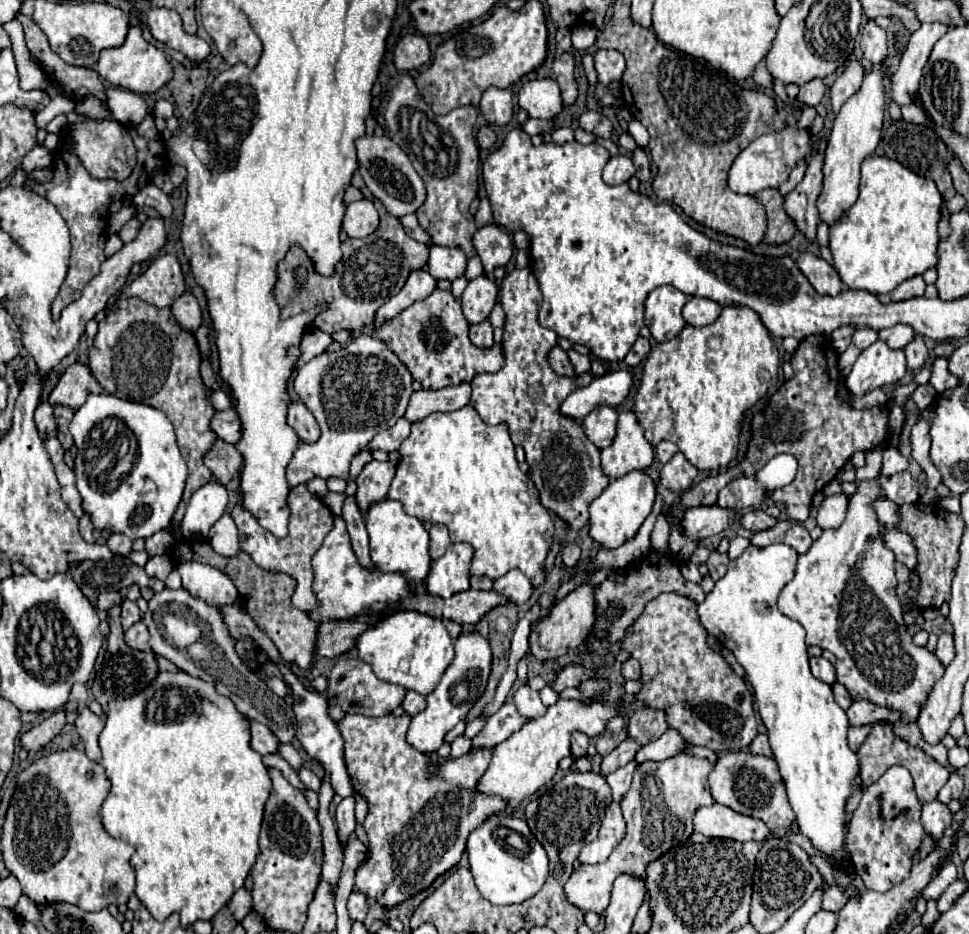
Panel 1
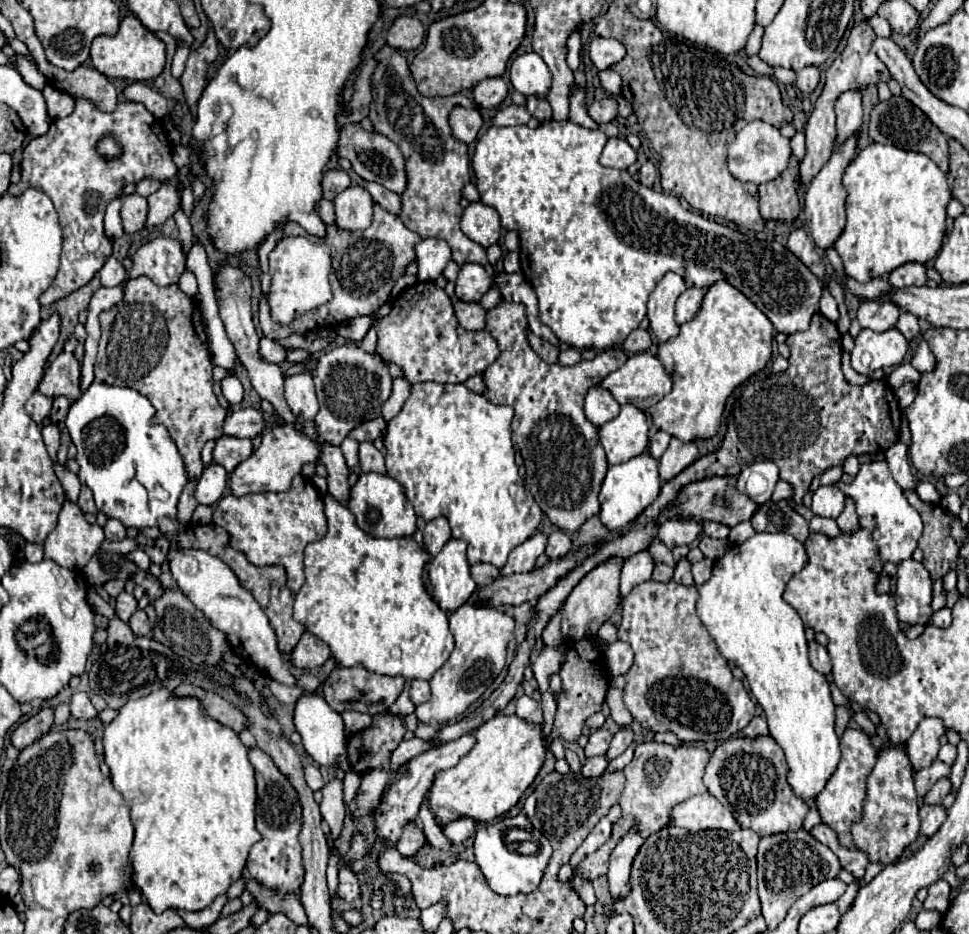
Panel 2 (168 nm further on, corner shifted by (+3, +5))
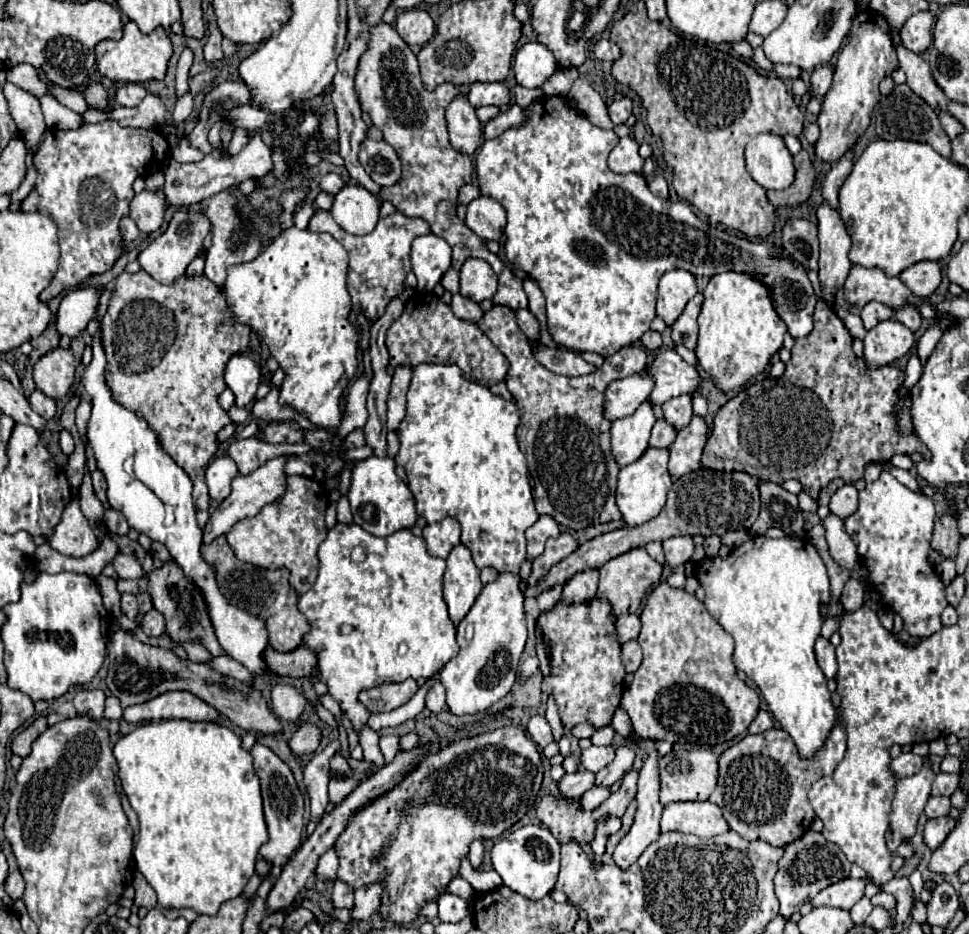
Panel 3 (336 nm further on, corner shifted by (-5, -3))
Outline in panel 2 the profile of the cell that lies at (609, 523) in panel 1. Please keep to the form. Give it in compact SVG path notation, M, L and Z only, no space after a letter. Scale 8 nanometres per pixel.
M643 453L639 457L625 461L625 463L611 465L603 479L601 491L599 491L599 503L601 503L599 519L601 519L601 523L609 531L629 525L631 521L635 521L635 517L639 513L643 513L643 509L647 505L651 505L655 501L655 497L659 495L659 489L661 489L661 481L657 475L657 461L651 455Z

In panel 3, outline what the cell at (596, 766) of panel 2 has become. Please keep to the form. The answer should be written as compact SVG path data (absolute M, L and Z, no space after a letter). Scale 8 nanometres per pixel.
M579 769L577 773L573 775L563 775L559 779L559 793L561 797L567 797L567 799L579 799L585 791L589 791L593 787L593 781L595 781L595 775L587 769Z

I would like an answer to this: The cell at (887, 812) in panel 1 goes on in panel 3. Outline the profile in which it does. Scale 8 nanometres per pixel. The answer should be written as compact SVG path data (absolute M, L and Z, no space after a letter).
M901 753L897 759L891 761L893 775L915 775L923 767L923 757L915 753Z

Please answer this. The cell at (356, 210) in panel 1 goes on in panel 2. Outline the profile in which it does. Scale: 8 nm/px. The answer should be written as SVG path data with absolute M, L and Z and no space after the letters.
M349 187L335 199L337 227L347 231L363 231L373 219L371 193L363 187Z

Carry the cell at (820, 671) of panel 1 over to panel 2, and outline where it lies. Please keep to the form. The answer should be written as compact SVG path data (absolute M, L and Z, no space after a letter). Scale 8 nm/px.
M809 643L809 661L813 665L813 669L817 669L823 675L831 673L831 659L827 655L827 649L821 647L819 643Z

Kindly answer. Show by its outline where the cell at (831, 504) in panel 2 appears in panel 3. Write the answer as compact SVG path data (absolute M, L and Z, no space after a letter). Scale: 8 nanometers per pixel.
M843 485L841 489L835 491L835 495L831 497L831 503L829 503L829 509L833 515L845 519L849 515L853 515L857 511L857 489L853 485Z

